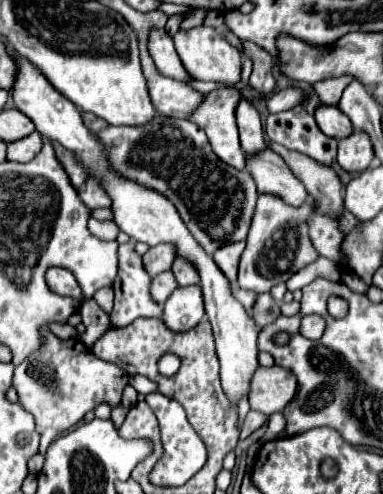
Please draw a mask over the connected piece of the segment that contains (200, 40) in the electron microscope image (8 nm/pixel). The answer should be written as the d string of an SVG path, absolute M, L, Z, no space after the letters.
M195 27L189 31L177 31L177 35L173 37L175 41L175 49L177 55L183 63L183 67L187 69L187 73L193 79L199 81L213 81L213 83L223 83L223 85L235 85L241 81L241 55L235 47L231 47L227 43L227 39L215 31L213 27Z

